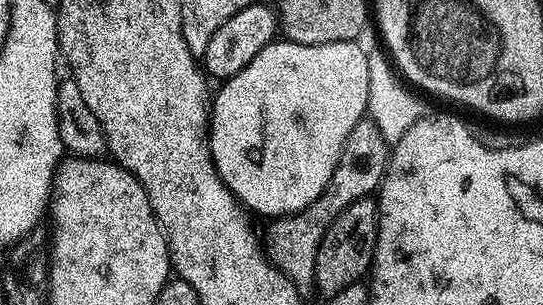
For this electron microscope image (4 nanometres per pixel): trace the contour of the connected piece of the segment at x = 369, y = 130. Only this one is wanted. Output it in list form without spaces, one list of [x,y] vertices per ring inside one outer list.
[[[363,118],[355,122],[355,130],[347,134],[347,142],[343,142],[343,154],[339,154],[339,162],[335,166],[335,174],[331,174],[331,182],[302,212],[293,216],[283,216],[276,221],[277,224],[267,236],[267,248],[271,253],[273,262],[298,286],[313,284],[313,271],[315,258],[319,250],[319,242],[323,242],[323,234],[351,206],[351,202],[372,197],[381,186],[385,177],[385,168],[389,164],[391,144],[385,133],[376,125],[375,120]]]

